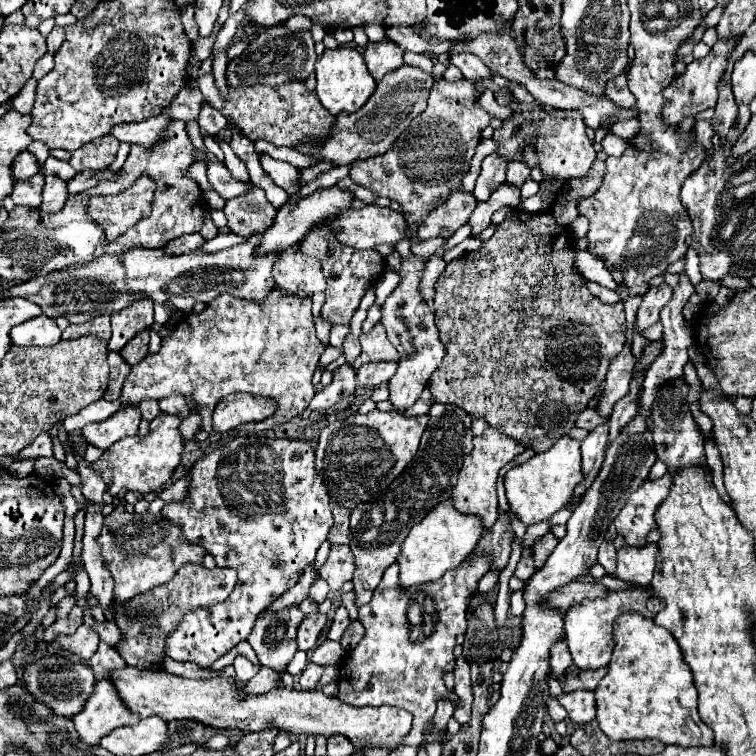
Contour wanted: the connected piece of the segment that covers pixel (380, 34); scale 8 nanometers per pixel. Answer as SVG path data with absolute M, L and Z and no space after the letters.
M377 23L365 25L365 33L367 33L369 41L381 41L381 39L385 39L385 27L377 25Z

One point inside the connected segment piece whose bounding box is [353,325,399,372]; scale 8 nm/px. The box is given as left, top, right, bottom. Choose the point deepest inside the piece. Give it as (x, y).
(376, 347)

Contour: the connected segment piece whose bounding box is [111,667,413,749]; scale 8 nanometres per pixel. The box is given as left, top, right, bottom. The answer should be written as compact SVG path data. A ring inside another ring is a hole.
M135 667L115 671L111 679L119 691L119 697L133 713L137 713L141 719L157 715L167 723L175 719L189 719L213 729L239 729L249 733L259 733L273 727L277 731L311 737L343 735L357 749L397 749L403 737L411 731L413 723L411 713L399 707L351 707L337 697L327 697L319 689L299 691L277 687L275 691L267 691L263 695L245 695L241 693L241 685L233 679L185 679L167 671L139 671Z

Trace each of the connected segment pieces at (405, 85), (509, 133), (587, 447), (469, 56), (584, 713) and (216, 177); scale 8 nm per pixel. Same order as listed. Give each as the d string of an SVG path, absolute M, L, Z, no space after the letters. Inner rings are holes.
M401 65L399 71L393 71L391 75L385 75L379 83L375 93L369 97L369 101L361 107L361 111L355 113L341 113L337 117L337 123L333 125L333 135L325 141L323 147L313 147L309 141L303 141L299 147L295 147L299 153L323 157L325 161L333 161L337 165L349 165L359 159L369 159L375 155L383 155L389 151L395 143L395 139L409 127L413 117L417 117L417 105L419 113L427 107L427 97L433 85L433 77L423 73L417 67Z
M519 101L509 103L509 107L515 111L515 115L507 119L505 125L495 131L495 137L493 137L499 143L499 149L497 149L499 155L507 157L509 161L519 159L529 167L539 163L545 177L547 175L559 177L559 181L555 183L557 187L567 183L569 179L587 175L589 167L597 159L597 153L585 135L585 123L579 111L545 113L539 107L531 107Z
M601 425L597 429L593 429L589 433L587 439L581 441L581 467L583 467L583 481L581 485L575 489L575 495L571 499L569 505L573 505L575 499L579 499L593 483L595 475L599 473L599 467L603 463L603 455L605 455L605 445L607 445L607 435L609 435L609 425Z
M473 53L451 55L451 63L461 69L465 79L477 81L477 79L491 79L493 77L493 71L485 63L481 63L481 59L477 55L473 55Z
M573 691L563 693L559 703L565 707L569 719L577 725L585 725L595 719L595 693L593 691Z
M195 151L195 161L203 159L205 165L207 165L207 179L211 183L211 187L223 197L223 199L233 199L237 195L243 195L251 183L241 183L241 181L235 181L231 177L231 173L227 171L225 165L221 165L217 161L215 155L211 153L205 153L205 155L199 155L199 151Z

